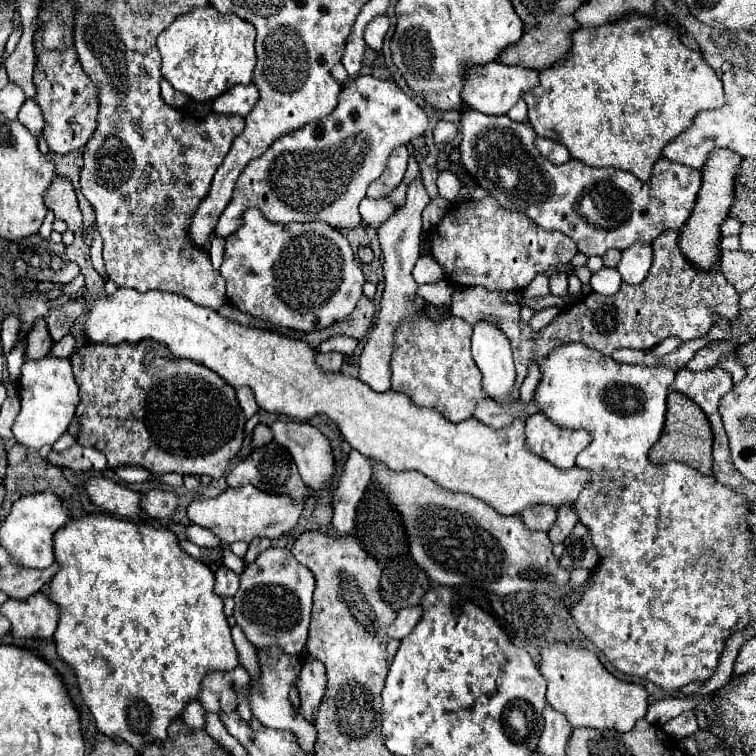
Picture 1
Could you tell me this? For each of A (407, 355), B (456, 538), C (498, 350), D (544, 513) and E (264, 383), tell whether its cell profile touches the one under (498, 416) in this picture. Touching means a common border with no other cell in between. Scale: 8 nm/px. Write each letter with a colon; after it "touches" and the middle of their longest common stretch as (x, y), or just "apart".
A: touches (476, 405)
B: apart
C: touches (500, 402)
D: apart
E: touches (495, 427)

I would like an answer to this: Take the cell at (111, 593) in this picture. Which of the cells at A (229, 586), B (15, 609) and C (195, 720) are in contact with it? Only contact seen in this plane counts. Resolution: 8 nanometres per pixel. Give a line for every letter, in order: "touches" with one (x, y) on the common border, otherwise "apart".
A: touches (213, 586)
B: touches (58, 616)
C: touches (186, 706)

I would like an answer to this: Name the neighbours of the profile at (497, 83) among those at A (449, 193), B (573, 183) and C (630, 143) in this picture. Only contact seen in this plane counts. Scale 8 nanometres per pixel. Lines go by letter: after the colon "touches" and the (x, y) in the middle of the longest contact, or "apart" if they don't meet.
A: apart
B: touches (484, 113)
C: touches (531, 87)

